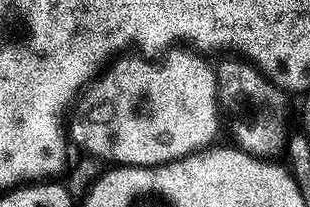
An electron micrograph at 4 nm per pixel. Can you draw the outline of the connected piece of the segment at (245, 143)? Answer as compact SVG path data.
M225 56L220 63L216 63L217 91L219 100L224 111L229 115L233 114L233 134L237 137L236 145L240 149L246 150L249 154L254 154L257 158L272 159L286 149L287 131L285 132L285 98L280 86L267 77L264 72L258 70L256 65L249 60L242 60L237 56Z

